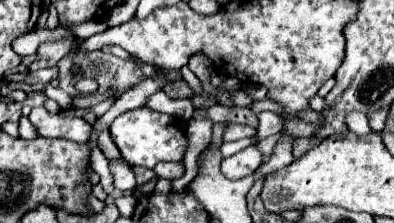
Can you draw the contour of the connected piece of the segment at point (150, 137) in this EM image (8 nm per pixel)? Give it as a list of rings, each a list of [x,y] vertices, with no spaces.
[[[139,107],[119,115],[119,119],[115,119],[111,125],[111,139],[129,165],[141,165],[149,169],[153,169],[159,161],[181,161],[187,149],[187,137],[179,125],[175,125],[169,115],[157,113],[149,107]]]

